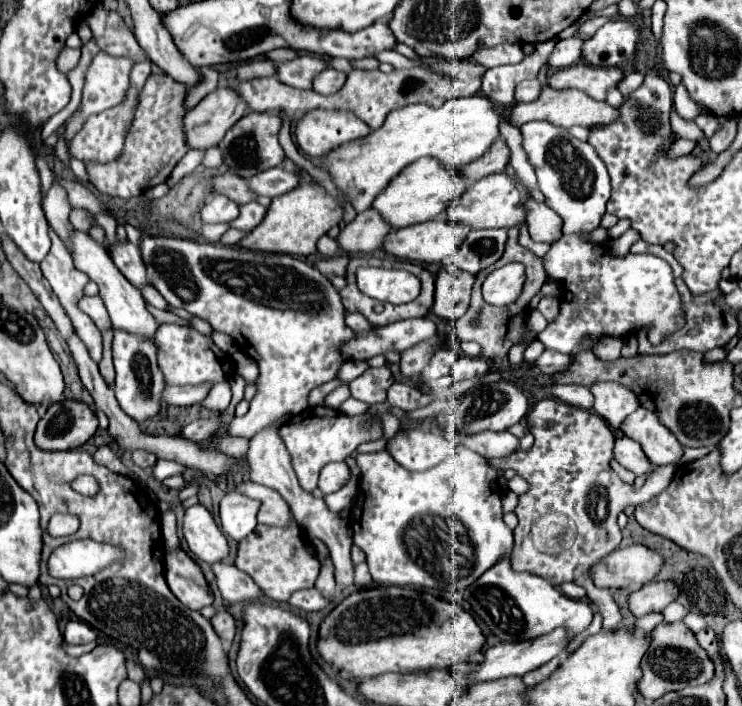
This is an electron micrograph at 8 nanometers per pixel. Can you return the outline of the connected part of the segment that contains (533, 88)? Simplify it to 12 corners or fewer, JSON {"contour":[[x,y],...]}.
{"contour":[[540,80],[522,82],[516,88],[518,102],[534,102],[542,94]]}

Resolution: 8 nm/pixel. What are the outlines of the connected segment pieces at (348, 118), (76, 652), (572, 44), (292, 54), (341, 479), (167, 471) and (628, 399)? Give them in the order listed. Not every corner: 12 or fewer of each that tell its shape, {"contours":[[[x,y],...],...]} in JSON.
{"contours":[[[338,110],[308,112],[296,142],[312,160],[370,128]],[[96,641],[86,645],[63,644],[65,652],[80,657],[97,646]],[[580,36],[558,40],[548,60],[552,70],[580,60]],[[280,48],[266,53],[275,62],[293,60],[298,54],[292,49]],[[330,462],[320,472],[318,488],[338,492],[348,480],[346,462]],[[156,460],[152,474],[156,480],[182,474],[184,466],[170,460]],[[600,382],[594,410],[614,430],[638,410],[634,392]]]}

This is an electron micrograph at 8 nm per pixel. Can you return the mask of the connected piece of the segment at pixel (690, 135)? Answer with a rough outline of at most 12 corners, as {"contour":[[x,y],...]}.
{"contour":[[676,110],[670,112],[672,132],[680,138],[700,142],[702,130],[682,120]]}

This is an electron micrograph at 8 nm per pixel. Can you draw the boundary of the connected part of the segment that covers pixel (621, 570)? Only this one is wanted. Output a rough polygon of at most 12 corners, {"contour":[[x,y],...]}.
{"contour":[[646,546],[614,550],[596,568],[600,588],[640,588],[662,570]]}

